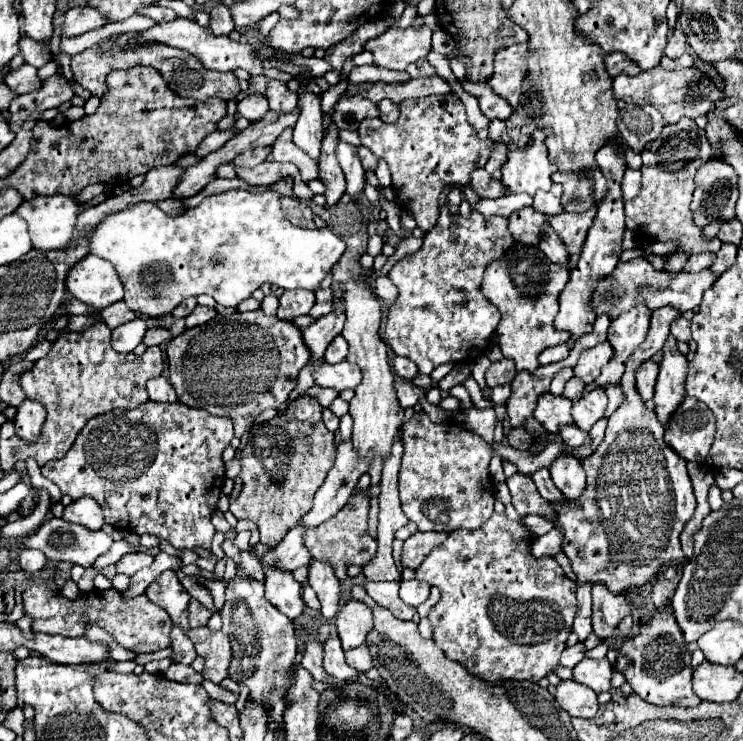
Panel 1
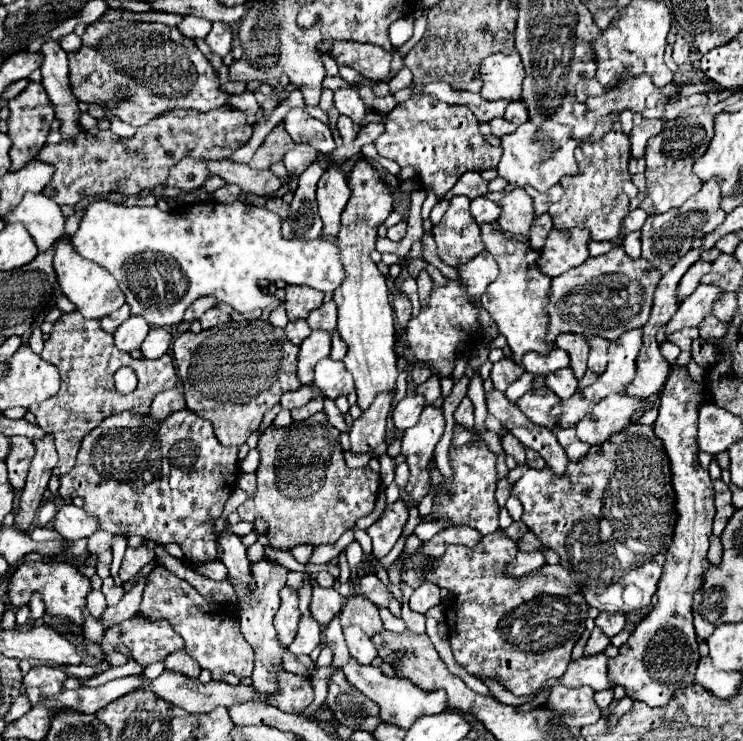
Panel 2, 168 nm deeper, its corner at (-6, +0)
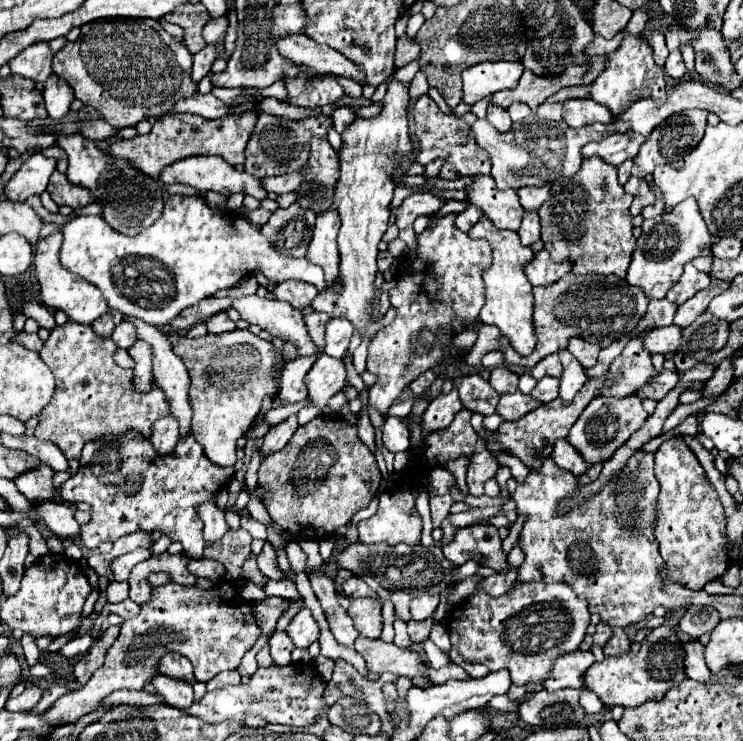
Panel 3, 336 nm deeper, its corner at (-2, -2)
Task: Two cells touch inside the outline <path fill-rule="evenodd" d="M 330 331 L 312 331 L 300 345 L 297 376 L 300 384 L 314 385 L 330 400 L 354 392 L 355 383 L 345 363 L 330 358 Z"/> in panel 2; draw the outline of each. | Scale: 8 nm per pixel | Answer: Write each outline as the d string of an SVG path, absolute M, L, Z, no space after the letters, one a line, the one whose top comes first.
M312 331L300 345L297 376L300 384L314 383L314 369L321 359L330 357L332 350L330 331Z
M330 357L321 359L315 366L314 385L322 395L334 401L338 396L347 396L355 390L353 375L347 371L345 363Z

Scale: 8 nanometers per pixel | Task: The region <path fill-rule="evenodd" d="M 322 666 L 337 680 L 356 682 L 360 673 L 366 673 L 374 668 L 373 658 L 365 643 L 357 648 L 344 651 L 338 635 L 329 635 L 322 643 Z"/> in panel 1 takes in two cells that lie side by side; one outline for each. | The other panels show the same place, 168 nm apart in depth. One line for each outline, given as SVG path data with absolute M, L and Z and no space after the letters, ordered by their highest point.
M329 635L325 643L322 643L322 666L327 672L337 680L348 682L356 682L358 672L355 668L349 666L344 656L341 639L338 635Z
M365 643L362 646L357 646L357 648L344 651L344 656L347 664L355 668L358 674L366 673L371 670L371 668L374 668L373 658L371 657L369 648L365 645Z

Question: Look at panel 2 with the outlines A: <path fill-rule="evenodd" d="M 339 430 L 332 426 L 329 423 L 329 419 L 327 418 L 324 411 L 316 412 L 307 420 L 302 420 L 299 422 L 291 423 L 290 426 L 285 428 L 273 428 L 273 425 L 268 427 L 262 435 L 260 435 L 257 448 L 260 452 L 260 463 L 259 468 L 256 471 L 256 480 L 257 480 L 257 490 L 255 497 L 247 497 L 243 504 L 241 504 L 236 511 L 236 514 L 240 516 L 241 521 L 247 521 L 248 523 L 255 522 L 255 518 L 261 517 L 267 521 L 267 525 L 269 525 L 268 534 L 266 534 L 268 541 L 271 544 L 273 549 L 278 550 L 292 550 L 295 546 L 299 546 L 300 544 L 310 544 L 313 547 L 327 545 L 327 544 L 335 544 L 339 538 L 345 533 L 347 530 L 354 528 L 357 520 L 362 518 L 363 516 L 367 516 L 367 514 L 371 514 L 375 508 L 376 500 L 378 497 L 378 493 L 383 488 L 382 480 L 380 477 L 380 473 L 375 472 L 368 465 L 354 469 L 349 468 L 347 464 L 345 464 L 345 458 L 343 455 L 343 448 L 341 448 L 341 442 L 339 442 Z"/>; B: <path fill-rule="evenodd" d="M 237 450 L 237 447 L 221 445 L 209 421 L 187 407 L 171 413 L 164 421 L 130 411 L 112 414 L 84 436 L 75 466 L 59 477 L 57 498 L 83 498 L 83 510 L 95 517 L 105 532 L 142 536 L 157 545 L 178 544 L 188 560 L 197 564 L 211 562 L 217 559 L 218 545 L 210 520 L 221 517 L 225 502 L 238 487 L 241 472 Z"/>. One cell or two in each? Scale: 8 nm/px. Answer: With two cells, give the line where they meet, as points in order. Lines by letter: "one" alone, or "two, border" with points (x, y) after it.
A: one
B: one

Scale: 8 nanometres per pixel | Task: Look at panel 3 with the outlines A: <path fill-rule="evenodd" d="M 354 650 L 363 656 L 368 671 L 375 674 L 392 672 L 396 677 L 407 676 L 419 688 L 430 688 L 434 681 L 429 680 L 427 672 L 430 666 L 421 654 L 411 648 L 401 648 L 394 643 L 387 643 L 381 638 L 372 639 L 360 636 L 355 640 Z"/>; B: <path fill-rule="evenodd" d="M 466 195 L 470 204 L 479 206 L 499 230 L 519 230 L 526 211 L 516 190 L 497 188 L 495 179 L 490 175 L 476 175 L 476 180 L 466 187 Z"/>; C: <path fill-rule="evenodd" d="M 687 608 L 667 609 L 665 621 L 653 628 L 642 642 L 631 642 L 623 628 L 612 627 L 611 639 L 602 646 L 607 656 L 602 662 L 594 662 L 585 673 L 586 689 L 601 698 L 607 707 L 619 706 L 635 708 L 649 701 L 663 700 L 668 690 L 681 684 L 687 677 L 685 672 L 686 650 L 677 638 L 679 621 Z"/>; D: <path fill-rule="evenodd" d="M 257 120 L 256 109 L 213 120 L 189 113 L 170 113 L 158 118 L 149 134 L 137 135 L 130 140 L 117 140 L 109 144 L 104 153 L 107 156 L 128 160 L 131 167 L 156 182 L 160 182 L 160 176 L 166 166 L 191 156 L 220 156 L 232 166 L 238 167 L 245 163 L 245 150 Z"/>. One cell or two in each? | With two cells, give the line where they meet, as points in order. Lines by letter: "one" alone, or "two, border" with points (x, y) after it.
A: one
B: one
C: two, border (631, 642), (626, 651), (607, 657)
D: one

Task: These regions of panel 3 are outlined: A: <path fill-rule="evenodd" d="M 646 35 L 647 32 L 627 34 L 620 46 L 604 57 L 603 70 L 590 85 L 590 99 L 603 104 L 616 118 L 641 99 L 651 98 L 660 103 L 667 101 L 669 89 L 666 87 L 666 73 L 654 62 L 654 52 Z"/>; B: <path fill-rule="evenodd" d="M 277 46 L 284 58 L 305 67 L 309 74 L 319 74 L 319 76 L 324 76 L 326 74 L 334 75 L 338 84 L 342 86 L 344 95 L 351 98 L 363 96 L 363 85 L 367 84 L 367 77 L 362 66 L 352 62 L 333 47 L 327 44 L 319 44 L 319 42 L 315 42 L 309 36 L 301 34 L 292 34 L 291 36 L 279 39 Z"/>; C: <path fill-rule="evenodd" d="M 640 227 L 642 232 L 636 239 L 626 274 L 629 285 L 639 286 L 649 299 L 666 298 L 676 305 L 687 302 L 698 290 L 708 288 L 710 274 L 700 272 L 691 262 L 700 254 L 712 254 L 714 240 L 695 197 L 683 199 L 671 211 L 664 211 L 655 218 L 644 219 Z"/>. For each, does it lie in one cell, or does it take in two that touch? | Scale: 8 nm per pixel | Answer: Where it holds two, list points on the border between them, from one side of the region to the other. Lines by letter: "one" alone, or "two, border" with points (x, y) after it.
A: one
B: two, border (334, 76), (350, 77), (362, 85)
C: two, border (690, 262), (683, 268), (678, 279), (666, 292), (665, 297)

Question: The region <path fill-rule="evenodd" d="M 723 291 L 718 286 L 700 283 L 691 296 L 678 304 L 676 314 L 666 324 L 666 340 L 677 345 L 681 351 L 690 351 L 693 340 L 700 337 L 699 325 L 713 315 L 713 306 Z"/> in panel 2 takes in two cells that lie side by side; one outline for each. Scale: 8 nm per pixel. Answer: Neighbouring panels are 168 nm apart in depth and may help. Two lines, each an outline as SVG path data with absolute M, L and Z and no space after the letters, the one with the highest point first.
M700 283L691 296L678 304L676 314L666 324L666 334L670 335L685 327L699 327L707 317L713 315L713 306L723 291L718 286Z
M685 327L682 330L676 331L667 335L667 341L677 345L681 351L690 351L691 343L696 338L700 337L698 327Z

